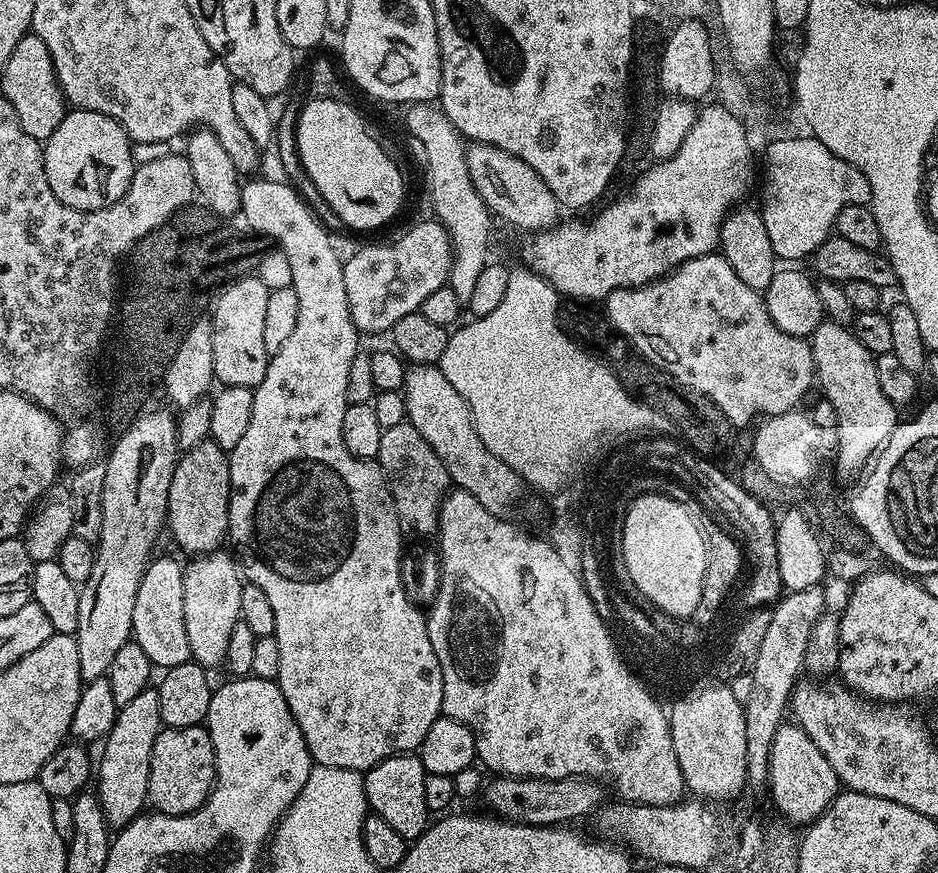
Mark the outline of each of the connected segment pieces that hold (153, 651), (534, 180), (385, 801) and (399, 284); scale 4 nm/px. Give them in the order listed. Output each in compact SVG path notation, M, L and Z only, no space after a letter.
M160 556L149 559L142 578L138 582L138 594L134 594L134 618L132 619L131 639L150 658L153 669L167 670L182 666L192 660L190 638L186 638L186 610L182 607L182 582L184 581L184 564L172 556Z
M469 143L466 148L466 170L470 170L470 182L482 198L489 213L516 228L528 230L530 234L543 232L561 219L562 206L556 201L556 195L546 186L546 182L522 158L514 158L506 150L493 144Z
M416 754L388 756L363 773L364 793L368 799L369 809L375 815L386 818L386 822L390 822L390 826L394 826L394 830L398 830L398 834L402 834L409 842L417 840L430 823L424 773L420 757Z
M435 218L424 220L421 224L413 226L409 232L404 232L397 238L393 244L372 244L369 248L360 248L352 257L343 261L344 266L344 281L346 282L346 302L350 304L350 318L356 324L357 333L365 334L364 332L384 332L387 333L398 318L404 317L406 314L415 312L420 309L422 302L429 294L434 294L434 290L445 287L448 283L448 272L451 270L452 264L452 240L448 236L448 232L444 229L443 224Z

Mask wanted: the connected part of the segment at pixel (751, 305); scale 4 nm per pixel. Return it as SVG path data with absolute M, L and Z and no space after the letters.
M722 254L690 258L669 272L667 276L661 276L659 280L651 280L649 284L643 284L640 288L631 288L628 292L617 292L615 296L612 296L611 309L616 324L619 324L624 332L628 332L636 344L648 353L650 362L664 365L665 368L670 369L670 374L674 378L678 378L678 382L682 382L682 386L690 386L690 390L698 390L698 394L713 400L722 410L722 414L726 414L726 418L733 426L748 424L755 416L761 415L760 417L767 418L783 412L791 412L799 405L796 403L807 394L808 387L811 384L813 387L816 367L812 361L811 343L803 336L786 334L786 330L778 330L778 326L772 321L766 310L763 295L755 292L750 286L746 286L746 282L742 282L742 278L738 278L738 274L734 274L734 266L730 266L730 262L726 262L726 258Z

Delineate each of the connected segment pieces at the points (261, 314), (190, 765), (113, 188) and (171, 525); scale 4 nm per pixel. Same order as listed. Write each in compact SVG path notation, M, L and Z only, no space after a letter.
M253 274L233 280L215 297L210 319L214 334L214 377L221 385L246 386L254 390L262 378L266 378L270 359L266 350L266 298L269 291Z
M195 724L185 728L164 728L152 747L148 804L171 816L190 814L206 802L216 781L216 755L207 727Z
M72 108L65 111L62 122L58 122L58 130L54 130L43 145L46 182L50 182L50 190L54 190L66 206L83 212L109 208L126 194L132 181L133 147L126 130L114 118L94 110Z
M210 438L185 451L176 461L176 469L170 482L168 495L168 514L166 517L167 531L172 531L176 544L188 554L214 552L228 536L228 495L230 494L230 470L228 469L229 453L213 442Z

